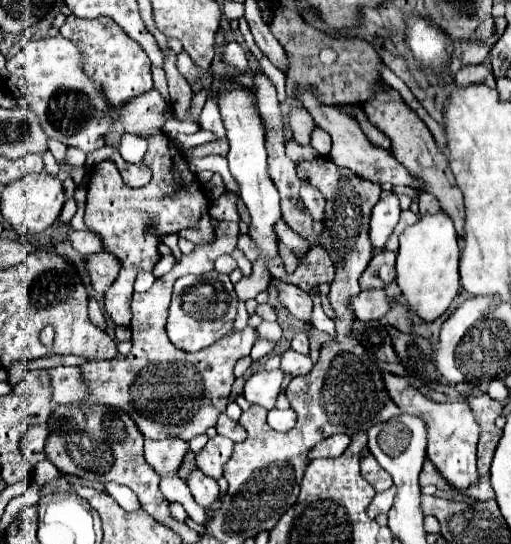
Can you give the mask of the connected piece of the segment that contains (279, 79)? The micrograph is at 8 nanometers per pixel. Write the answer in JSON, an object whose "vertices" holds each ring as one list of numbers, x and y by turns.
{"vertices":[[248,45,248,49,250,49,250,53,254,53,256,55,256,59,262,63,262,67,264,67,264,71,266,71,266,75,272,79,272,83,276,85,276,89,278,89,278,100,279,102,283,102,286,97,286,91,284,91,284,83,286,83,286,77,272,65,272,63,268,63,268,59,260,53,260,49,256,47,256,45]]}

